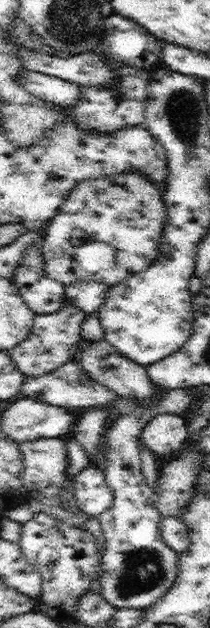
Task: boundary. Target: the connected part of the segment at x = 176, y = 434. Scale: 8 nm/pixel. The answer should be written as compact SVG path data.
M158 414L144 430L142 439L155 455L170 456L191 439L189 421L182 414Z

